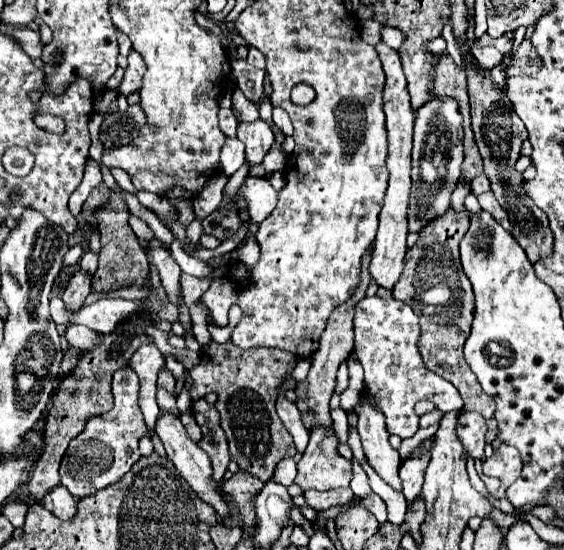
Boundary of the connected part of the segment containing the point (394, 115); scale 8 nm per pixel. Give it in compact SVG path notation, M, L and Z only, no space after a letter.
M383 41L377 43L377 53L383 63L383 71L387 75L385 91L383 91L383 103L385 103L385 115L387 115L387 135L389 135L389 189L385 195L385 203L379 215L379 229L377 229L377 239L375 247L371 253L371 277L387 289L393 289L393 285L399 281L401 271L403 271L403 257L407 251L405 237L407 237L407 211L409 211L409 193L411 193L411 141L413 141L413 109L409 103L409 93L407 93L407 81L405 73L401 67L399 53L385 45Z

